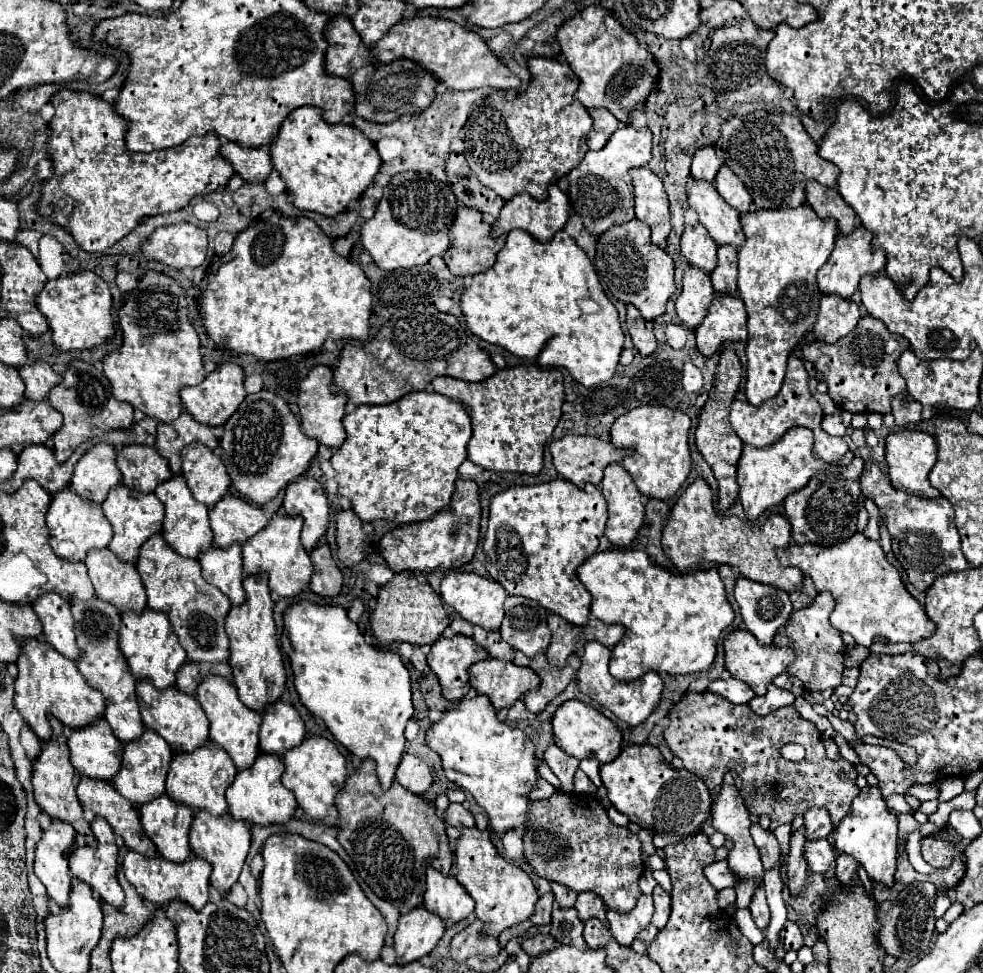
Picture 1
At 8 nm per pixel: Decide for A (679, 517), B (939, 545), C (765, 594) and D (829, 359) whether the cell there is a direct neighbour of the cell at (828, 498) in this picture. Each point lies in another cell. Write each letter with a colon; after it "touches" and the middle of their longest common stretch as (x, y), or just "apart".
A: touches (790, 526)
B: touches (860, 477)
C: apart
D: apart

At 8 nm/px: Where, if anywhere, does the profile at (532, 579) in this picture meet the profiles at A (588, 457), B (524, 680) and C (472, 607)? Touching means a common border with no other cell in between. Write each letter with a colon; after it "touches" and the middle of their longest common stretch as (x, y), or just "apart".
A: touches (576, 484)
B: apart
C: touches (499, 584)

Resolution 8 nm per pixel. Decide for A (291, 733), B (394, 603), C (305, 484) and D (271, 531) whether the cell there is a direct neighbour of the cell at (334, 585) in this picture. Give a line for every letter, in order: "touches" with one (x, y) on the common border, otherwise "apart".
A: apart
B: apart
C: touches (316, 545)
D: touches (312, 569)

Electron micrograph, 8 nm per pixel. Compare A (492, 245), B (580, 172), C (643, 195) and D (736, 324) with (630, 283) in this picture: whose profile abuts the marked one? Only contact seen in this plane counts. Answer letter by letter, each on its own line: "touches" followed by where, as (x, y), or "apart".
A: apart
B: touches (615, 224)
C: touches (649, 229)
D: apart

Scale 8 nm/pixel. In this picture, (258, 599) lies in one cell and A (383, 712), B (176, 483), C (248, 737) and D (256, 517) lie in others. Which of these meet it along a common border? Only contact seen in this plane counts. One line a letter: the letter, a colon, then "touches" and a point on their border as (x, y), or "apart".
A: touches (279, 646)
B: apart
C: touches (241, 700)
D: apart

